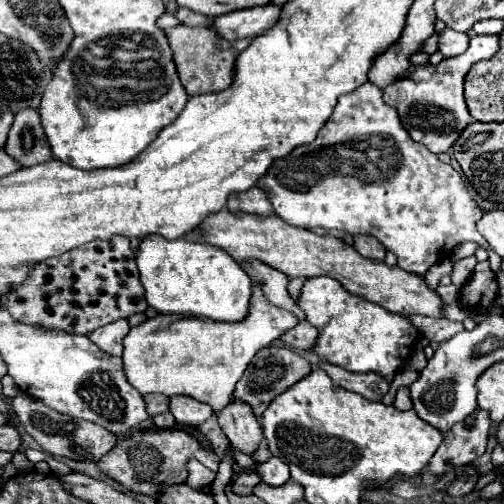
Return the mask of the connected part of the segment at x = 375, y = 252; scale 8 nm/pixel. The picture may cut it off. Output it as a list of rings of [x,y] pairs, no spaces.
[[[357,236],[357,238],[353,240],[353,246],[355,246],[355,250],[357,250],[361,256],[365,256],[365,258],[379,260],[379,262],[383,262],[383,258],[385,258],[385,248],[383,248],[383,244],[381,244],[379,240],[373,240],[373,236]]]

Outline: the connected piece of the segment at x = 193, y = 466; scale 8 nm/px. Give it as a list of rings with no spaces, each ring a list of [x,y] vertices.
[[[189,460],[189,476],[187,476],[187,484],[195,490],[203,490],[207,484],[211,484],[215,480],[215,472],[211,472],[209,468],[205,468],[203,464],[199,464],[197,460]]]

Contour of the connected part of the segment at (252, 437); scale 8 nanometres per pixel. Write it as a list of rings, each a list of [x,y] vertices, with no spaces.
[[[235,400],[229,404],[229,408],[221,410],[217,416],[223,432],[227,434],[235,450],[253,456],[265,442],[261,424],[253,416],[253,412],[249,412],[249,404],[241,404],[239,400]]]

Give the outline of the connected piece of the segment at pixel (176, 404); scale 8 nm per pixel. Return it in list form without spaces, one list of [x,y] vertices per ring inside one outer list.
[[[173,396],[171,398],[171,414],[183,426],[199,426],[201,422],[213,416],[213,408],[189,396]]]

